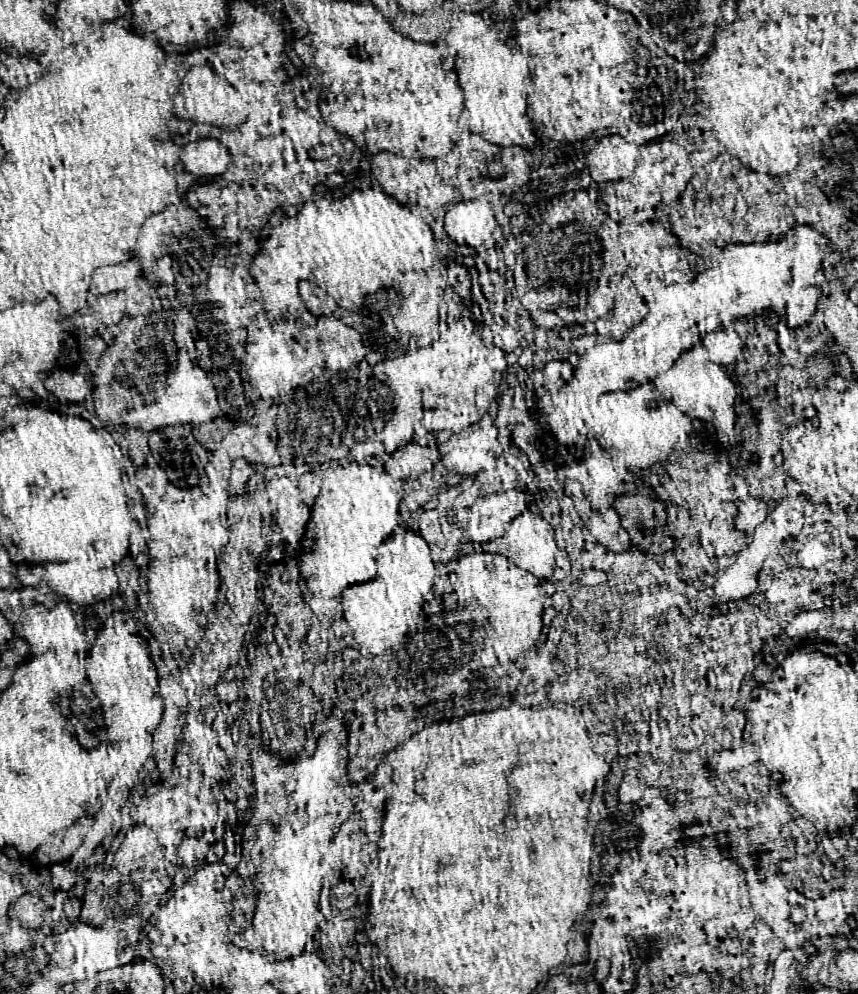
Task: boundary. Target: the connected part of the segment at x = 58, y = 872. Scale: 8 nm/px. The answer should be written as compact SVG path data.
M56 864L54 866L54 882L60 890L68 890L74 882L74 872L70 872L70 868L64 864Z

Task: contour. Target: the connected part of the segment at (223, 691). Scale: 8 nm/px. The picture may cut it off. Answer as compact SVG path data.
M228 681L218 684L216 692L221 701L231 703L238 699L238 688L235 682L228 683Z

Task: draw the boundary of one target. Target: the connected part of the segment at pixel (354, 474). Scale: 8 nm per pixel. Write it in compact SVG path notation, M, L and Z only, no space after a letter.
M348 464L342 468L328 470L324 474L324 484L318 496L318 502L314 502L312 520L306 530L304 546L306 556L302 562L302 576L306 582L306 588L320 596L320 598L336 598L342 594L342 590L354 582L366 582L376 574L376 556L382 546L382 542L392 534L392 528L396 524L398 504L400 504L400 484L396 484L388 474L376 472L370 466L360 464Z

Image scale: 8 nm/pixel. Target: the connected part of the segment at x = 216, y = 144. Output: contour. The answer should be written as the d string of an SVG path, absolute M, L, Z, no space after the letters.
M202 138L184 146L182 162L186 170L196 176L218 176L226 170L230 162L230 152L220 140Z

